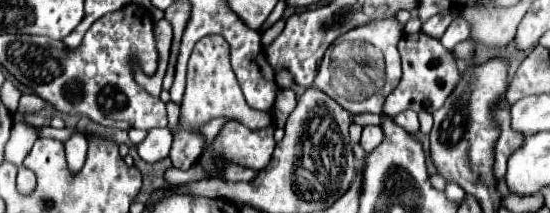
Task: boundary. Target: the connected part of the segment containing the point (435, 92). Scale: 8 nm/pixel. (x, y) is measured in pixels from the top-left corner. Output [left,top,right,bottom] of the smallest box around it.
[384,31,460,117]

